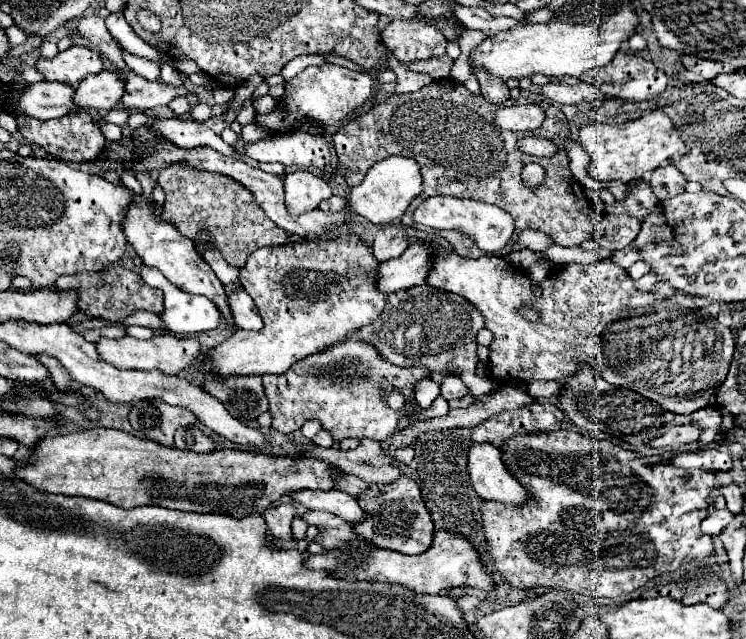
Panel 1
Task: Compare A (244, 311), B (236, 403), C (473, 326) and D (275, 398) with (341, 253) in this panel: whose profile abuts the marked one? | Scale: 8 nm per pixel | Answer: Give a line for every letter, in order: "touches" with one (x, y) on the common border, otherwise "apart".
A: touches (257, 308)
B: touches (233, 375)
C: touches (373, 321)
D: touches (303, 358)

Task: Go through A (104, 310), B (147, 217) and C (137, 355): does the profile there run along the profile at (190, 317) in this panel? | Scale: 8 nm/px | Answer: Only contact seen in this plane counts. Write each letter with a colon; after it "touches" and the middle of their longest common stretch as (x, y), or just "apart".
A: touches (153, 287)
B: touches (185, 290)
C: touches (180, 335)

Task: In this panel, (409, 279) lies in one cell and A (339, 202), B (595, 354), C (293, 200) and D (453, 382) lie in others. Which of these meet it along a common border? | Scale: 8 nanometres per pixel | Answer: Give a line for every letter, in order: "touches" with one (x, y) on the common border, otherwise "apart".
A: apart
B: touches (430, 260)
C: apart
D: apart

